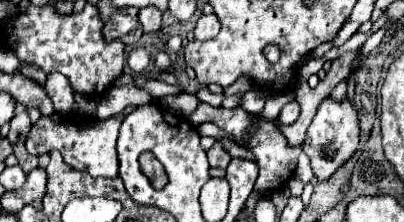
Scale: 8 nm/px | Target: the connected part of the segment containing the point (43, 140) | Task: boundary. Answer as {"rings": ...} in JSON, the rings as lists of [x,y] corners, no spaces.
{"rings":[[[128,107],[120,115],[114,115],[110,119],[98,121],[94,127],[78,129],[76,125],[56,125],[50,117],[40,117],[26,139],[26,149],[30,155],[44,155],[50,151],[60,151],[64,161],[72,165],[78,171],[88,171],[92,177],[116,177],[118,175],[118,153],[116,153],[116,139],[122,119],[132,111],[134,107]]]}

